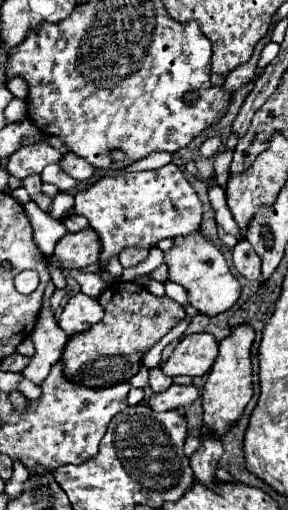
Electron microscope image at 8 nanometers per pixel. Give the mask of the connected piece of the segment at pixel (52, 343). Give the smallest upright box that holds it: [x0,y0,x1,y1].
[23,282,69,384]

